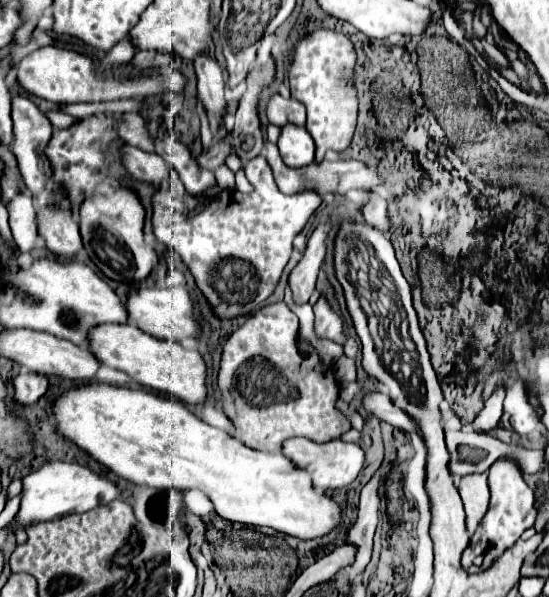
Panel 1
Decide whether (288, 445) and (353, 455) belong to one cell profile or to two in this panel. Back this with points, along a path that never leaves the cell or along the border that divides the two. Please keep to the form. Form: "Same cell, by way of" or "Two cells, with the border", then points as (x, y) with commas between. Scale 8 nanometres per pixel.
Same cell, by way of (321, 456)

